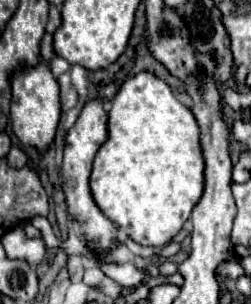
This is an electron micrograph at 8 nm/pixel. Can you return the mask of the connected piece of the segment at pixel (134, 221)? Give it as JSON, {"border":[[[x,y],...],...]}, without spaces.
{"border":[[[150,72],[128,78],[116,92],[108,112],[108,138],[100,146],[90,176],[90,192],[102,214],[124,228],[142,246],[166,246],[190,218],[192,208],[204,192],[204,156],[200,150],[200,128],[192,112],[176,100],[166,82]]]}

